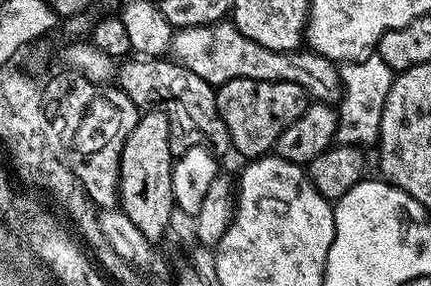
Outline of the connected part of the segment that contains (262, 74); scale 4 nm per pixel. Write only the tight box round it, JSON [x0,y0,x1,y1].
[169,20,343,104]

